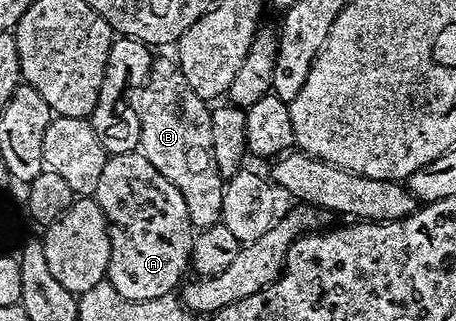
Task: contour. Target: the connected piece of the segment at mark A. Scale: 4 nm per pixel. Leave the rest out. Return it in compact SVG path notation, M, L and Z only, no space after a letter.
M133 151L130 153L114 153L109 156L106 167L102 167L102 176L98 182L98 191L94 194L94 199L98 203L98 207L102 207L102 215L106 215L106 223L108 224L110 263L108 264L106 280L114 287L114 291L118 295L122 295L122 299L130 299L131 301L158 299L162 295L172 293L175 290L175 285L178 284L177 286L179 286L185 280L184 272L189 272L192 259L192 242L194 240L194 226L190 219L190 211L186 211L186 199L182 199L182 191L178 191L178 187L174 187L174 183L170 183L170 179L166 179L166 175L162 175L162 171L158 171L158 167L154 167L154 163L150 163L150 159L146 159L143 153Z

